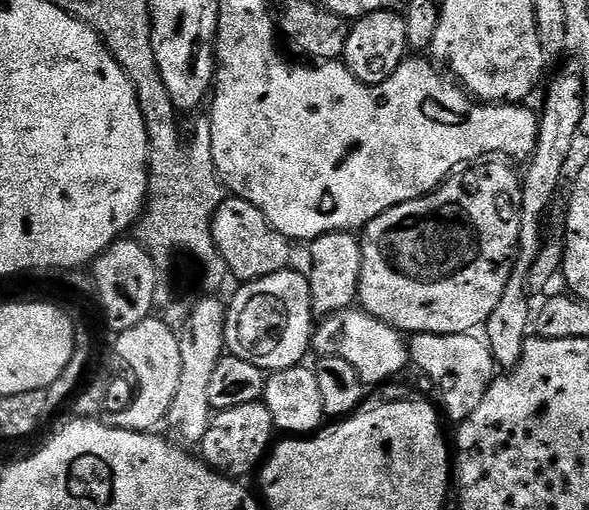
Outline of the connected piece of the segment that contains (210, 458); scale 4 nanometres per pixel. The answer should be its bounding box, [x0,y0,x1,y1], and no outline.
[199,401,275,477]

